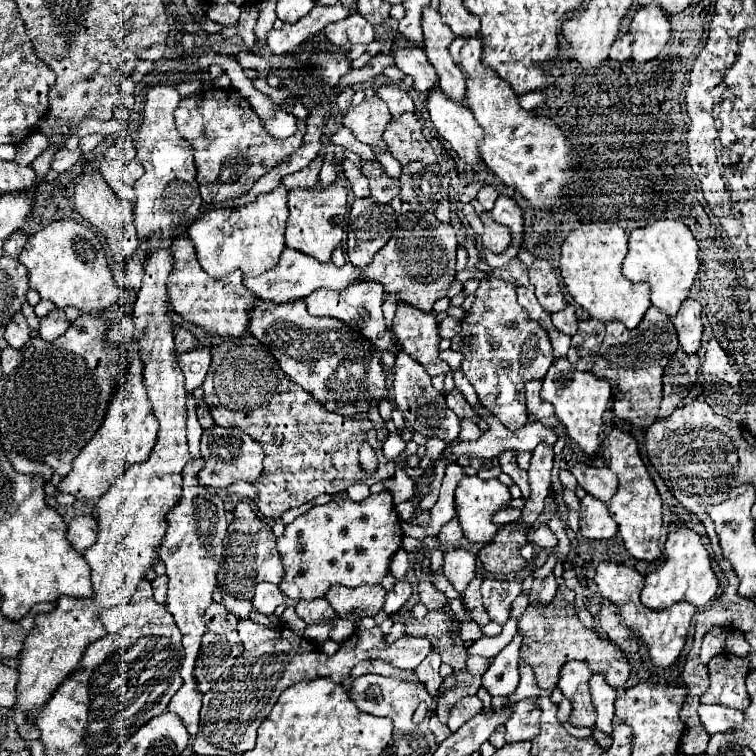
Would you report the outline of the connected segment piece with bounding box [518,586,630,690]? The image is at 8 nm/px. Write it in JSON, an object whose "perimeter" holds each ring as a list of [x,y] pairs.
{"perimeter":[[[558,586],[558,592],[552,602],[540,604],[530,602],[524,610],[524,616],[518,618],[518,630],[522,636],[520,656],[532,666],[536,674],[536,682],[540,688],[554,690],[560,678],[560,670],[570,660],[584,660],[594,674],[602,674],[604,680],[612,688],[622,688],[630,678],[630,662],[622,654],[622,650],[610,642],[606,636],[602,638],[596,630],[586,628],[574,610],[574,592],[566,586]]]}

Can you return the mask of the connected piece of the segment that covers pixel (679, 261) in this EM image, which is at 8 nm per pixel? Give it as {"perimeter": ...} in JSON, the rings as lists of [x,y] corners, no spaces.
{"perimeter":[[[658,220],[646,228],[632,230],[622,274],[632,282],[648,282],[652,304],[666,316],[676,316],[688,298],[698,272],[698,244],[688,226],[680,220]]]}

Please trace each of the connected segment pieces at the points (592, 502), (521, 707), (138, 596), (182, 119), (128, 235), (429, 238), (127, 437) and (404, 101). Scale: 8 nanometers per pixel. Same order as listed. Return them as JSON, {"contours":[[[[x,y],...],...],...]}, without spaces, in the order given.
{"contours":[[[[586,494],[580,502],[580,534],[588,540],[614,538],[618,524],[608,514],[608,506],[598,498]]],[[[526,698],[510,704],[512,716],[504,724],[506,742],[526,742],[532,740],[540,730],[540,710],[534,706],[536,698]]],[[[143,578],[140,584],[138,585],[138,588],[136,588],[136,591],[134,592],[132,599],[133,601],[152,598],[153,596],[153,589],[151,586],[151,582],[148,581],[146,578]]],[[[206,88],[184,96],[174,114],[180,136],[192,144],[196,182],[204,202],[222,202],[246,194],[258,178],[300,146],[300,132],[286,140],[272,138],[250,102],[234,88]]],[[[100,172],[92,174],[82,174],[76,184],[76,194],[74,194],[74,206],[80,212],[84,220],[88,220],[92,226],[96,226],[108,240],[112,252],[116,256],[132,256],[138,248],[138,236],[134,228],[134,208],[131,202],[116,198],[116,194],[110,190],[110,184],[100,176]]],[[[410,210],[398,218],[398,228],[394,230],[392,238],[374,256],[372,264],[366,266],[366,270],[362,270],[362,274],[366,274],[368,280],[382,282],[386,294],[396,292],[402,302],[430,312],[436,300],[446,296],[448,286],[456,276],[456,248],[458,240],[450,224],[440,222],[434,214]]],[[[128,344],[128,348],[130,366],[126,370],[126,378],[122,382],[120,392],[114,394],[106,418],[94,438],[86,444],[86,448],[82,448],[82,452],[74,460],[72,472],[56,486],[58,492],[72,494],[76,500],[98,500],[126,468],[138,462],[146,462],[156,444],[158,420],[150,416],[150,402],[146,398],[142,382],[142,362],[138,358],[138,352],[134,350],[134,344]]],[[[380,86],[376,90],[376,94],[386,102],[386,106],[388,106],[392,116],[398,116],[398,114],[414,110],[414,102],[412,102],[410,94],[404,92],[402,88],[398,88],[398,86]]]]}

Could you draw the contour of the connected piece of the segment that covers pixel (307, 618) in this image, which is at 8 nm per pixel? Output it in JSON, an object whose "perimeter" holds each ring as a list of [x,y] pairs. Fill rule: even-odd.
{"perimeter":[[[320,598],[318,602],[298,602],[296,606],[296,614],[306,622],[306,624],[318,624],[318,622],[330,622],[336,618],[336,612],[332,610],[332,606]]]}

